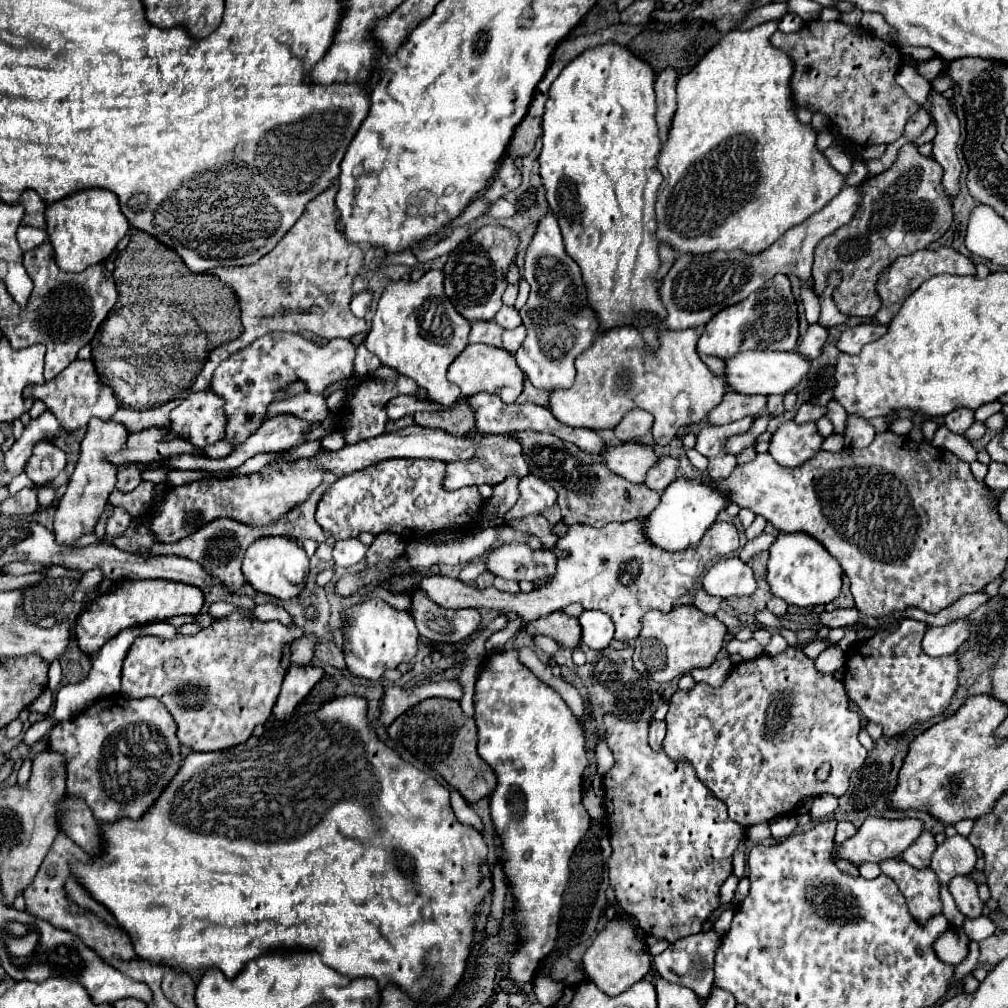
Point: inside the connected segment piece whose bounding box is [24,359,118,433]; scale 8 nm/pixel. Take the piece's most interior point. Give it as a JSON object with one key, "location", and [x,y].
{"location":[76,395]}

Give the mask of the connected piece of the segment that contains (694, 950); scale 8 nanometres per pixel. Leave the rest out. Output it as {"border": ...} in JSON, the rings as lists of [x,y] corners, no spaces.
{"border":[[[702,931],[698,935],[690,935],[684,937],[672,945],[668,945],[668,949],[660,955],[654,957],[654,969],[668,979],[670,983],[676,985],[684,985],[688,989],[692,989],[698,999],[708,999],[710,991],[712,991],[712,981],[714,981],[714,955],[720,943],[720,935],[716,931]]]}

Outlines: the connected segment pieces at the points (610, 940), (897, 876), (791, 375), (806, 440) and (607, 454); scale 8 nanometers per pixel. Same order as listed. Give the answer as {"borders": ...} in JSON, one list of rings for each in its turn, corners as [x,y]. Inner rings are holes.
{"borders":[[[[618,915],[618,919],[612,919],[606,923],[606,927],[598,933],[594,943],[588,947],[588,951],[582,957],[582,967],[586,977],[594,981],[594,985],[602,993],[616,997],[650,973],[652,957],[648,953],[646,943],[636,935],[636,925],[632,925],[632,921],[628,921],[626,917]],[[632,929],[634,929],[634,935],[632,935]]],[[[886,859],[880,863],[882,873],[894,879],[902,895],[906,897],[908,909],[920,923],[926,923],[932,915],[942,913],[940,885],[938,877],[930,867],[914,869],[908,863],[898,863],[896,859]]],[[[744,351],[730,359],[724,359],[724,381],[736,393],[746,395],[772,395],[790,391],[800,379],[808,373],[810,361],[798,355],[796,351],[778,353],[778,351]]],[[[786,421],[776,429],[768,453],[778,465],[794,469],[812,459],[818,453],[822,441],[824,439],[816,431],[814,423],[796,425],[794,421]]],[[[624,443],[612,449],[604,449],[600,455],[614,475],[622,475],[622,479],[630,483],[642,483],[646,471],[656,463],[654,449],[642,443]]]]}

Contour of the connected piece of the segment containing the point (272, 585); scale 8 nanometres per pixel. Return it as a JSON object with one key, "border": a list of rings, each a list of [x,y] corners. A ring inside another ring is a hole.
{"border":[[[286,537],[260,539],[248,547],[242,561],[242,573],[256,591],[272,595],[276,599],[292,599],[300,595],[300,591],[306,585],[304,579],[308,573],[308,557],[294,539],[286,539]]]}

